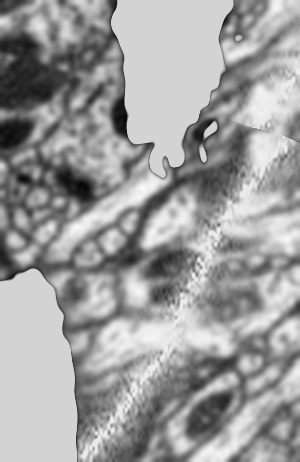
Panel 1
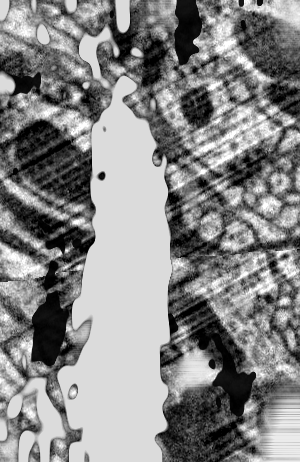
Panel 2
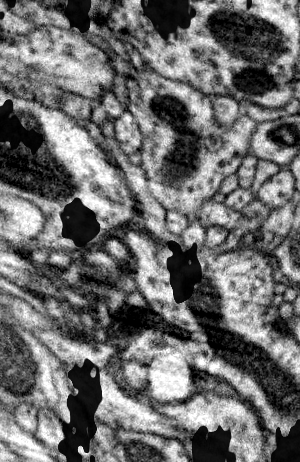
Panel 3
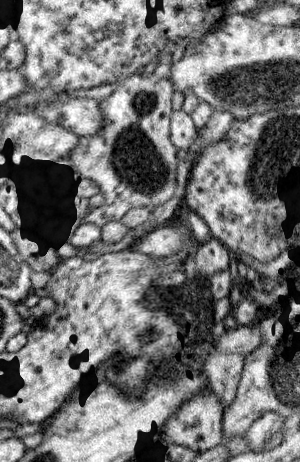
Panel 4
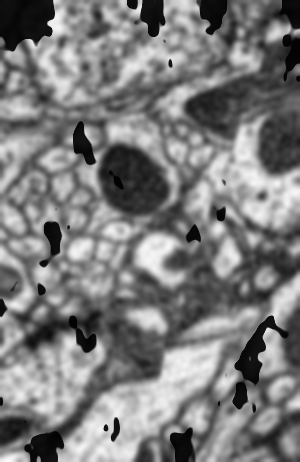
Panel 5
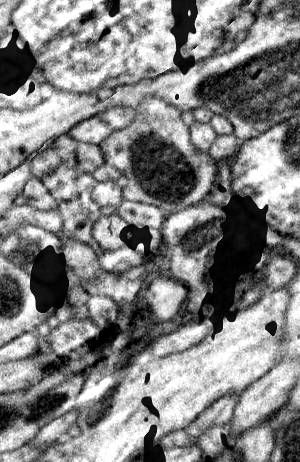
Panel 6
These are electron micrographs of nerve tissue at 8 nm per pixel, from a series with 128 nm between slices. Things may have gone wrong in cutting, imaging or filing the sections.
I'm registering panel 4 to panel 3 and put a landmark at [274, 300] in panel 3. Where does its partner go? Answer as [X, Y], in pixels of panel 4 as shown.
[26, 314]

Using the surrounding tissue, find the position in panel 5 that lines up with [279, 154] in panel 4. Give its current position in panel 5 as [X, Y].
[279, 141]

